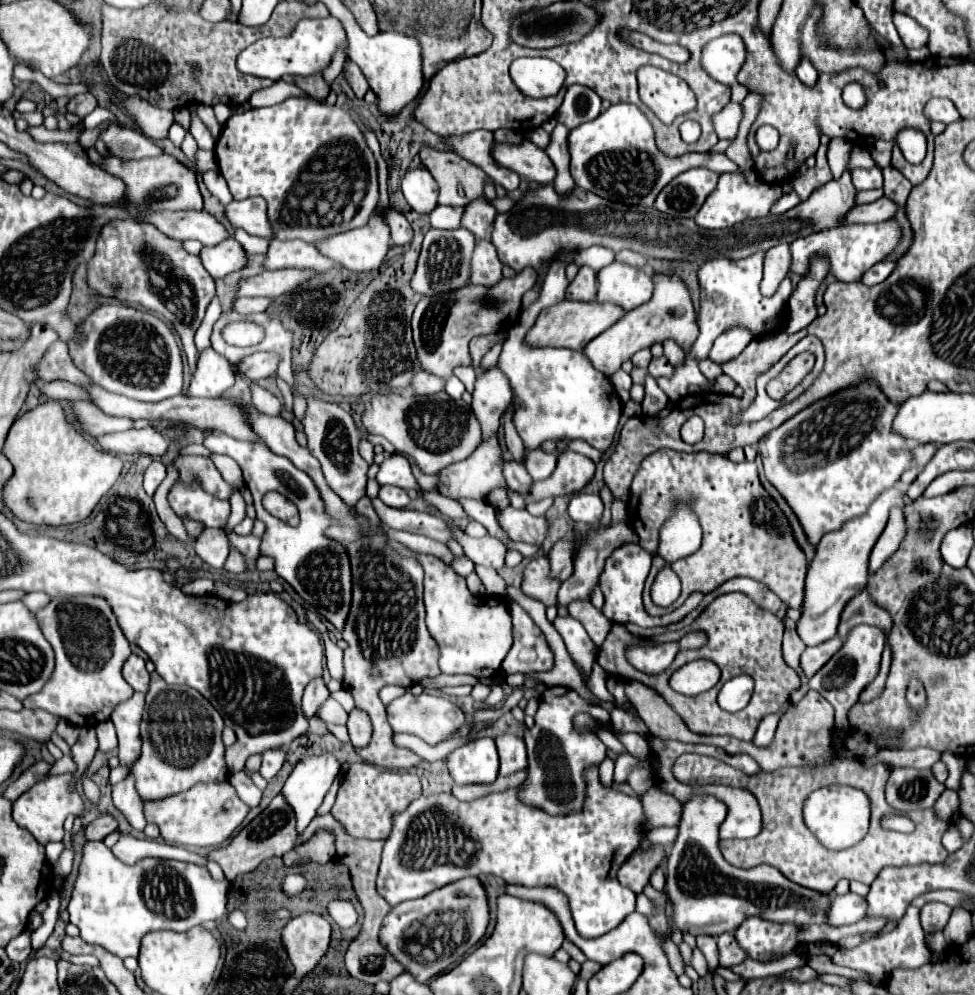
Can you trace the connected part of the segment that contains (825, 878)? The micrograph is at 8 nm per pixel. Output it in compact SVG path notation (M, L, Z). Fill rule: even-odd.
M682 754L672 766L672 774L682 784L721 783L721 778L723 778L727 785L750 790L756 796L760 810L762 810L762 832L750 840L720 840L718 842L720 852L724 854L724 858L732 866L740 866L740 868L752 868L758 864L772 864L788 880L794 880L796 884L808 886L812 890L830 892L830 890L834 890L834 886L840 878L872 884L884 866L937 864L945 862L949 855L940 842L942 834L948 828L948 822L940 820L932 810L910 814L910 820L916 824L916 830L912 834L902 834L902 832L882 828L880 820L886 814L894 814L894 808L884 798L886 780L846 778L846 762L832 762L824 768L820 768L820 766L782 768L776 772L762 772L762 774L748 776L742 772L734 772L734 768L730 770L730 766L722 764L716 758L706 758L706 756L698 756L698 754ZM748 780L750 780L750 784L748 784ZM830 784L850 784L850 786L862 790L868 796L870 810L872 810L870 830L864 836L864 840L860 844L856 844L848 850L840 850L840 852L832 852L832 850L824 848L822 844L818 844L816 838L812 836L812 832L808 832L808 828L804 828L804 822L800 818L802 804L804 804L808 792L814 792L816 788L830 786Z

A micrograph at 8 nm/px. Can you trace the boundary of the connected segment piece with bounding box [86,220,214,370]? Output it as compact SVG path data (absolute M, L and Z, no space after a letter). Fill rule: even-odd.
M110 220L98 234L96 252L88 262L86 282L102 296L112 296L126 304L138 302L146 310L170 320L182 338L190 368L196 368L198 352L194 346L194 332L204 318L206 306L214 298L214 278L204 270L198 256L184 252L180 242L168 240L168 236L150 224Z

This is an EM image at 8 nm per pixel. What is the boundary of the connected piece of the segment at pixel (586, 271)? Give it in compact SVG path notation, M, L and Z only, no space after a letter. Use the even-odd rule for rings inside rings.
M582 266L576 278L570 282L566 298L576 302L592 302L596 298L596 272L588 266Z

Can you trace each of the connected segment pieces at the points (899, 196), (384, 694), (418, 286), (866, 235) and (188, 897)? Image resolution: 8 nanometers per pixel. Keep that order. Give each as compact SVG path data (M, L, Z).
M892 166L882 170L884 196L888 200L892 200L894 204L898 204L898 208L902 208L906 204L906 198L910 194L910 190L912 190L912 184L908 184L908 180Z
M384 686L384 688L380 690L380 700L382 700L384 706L388 706L394 698L402 696L404 692L406 692L406 688L402 688L402 686Z
M430 228L422 242L422 252L418 258L418 268L416 268L414 280L410 282L412 290L422 296L432 296L432 294L436 294L434 292L436 288L440 288L442 292L452 292L452 290L466 286L470 280L470 272L472 272L470 262L472 262L474 248L476 248L476 238L466 228L458 228L458 230Z
M896 220L888 222L878 222L878 224L852 224L852 226L838 226L838 228L828 228L822 232L814 232L806 238L798 238L790 244L790 254L792 254L792 264L790 270L794 274L800 274L808 270L808 260L816 252L828 252L830 256L830 274L836 276L842 282L858 282L862 274L872 268L872 264L884 260L894 246L900 240L900 228Z
M88 842L82 848L82 862L68 912L84 942L98 944L125 959L138 956L144 932L188 932L198 924L222 918L226 914L226 894L228 886L212 880L204 866L160 858L142 858L134 866L128 866L102 842Z

